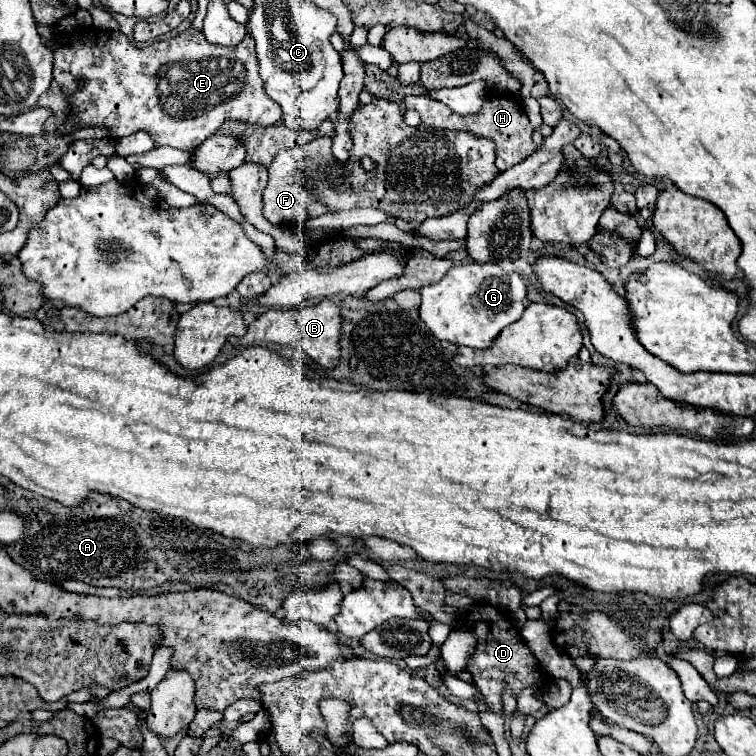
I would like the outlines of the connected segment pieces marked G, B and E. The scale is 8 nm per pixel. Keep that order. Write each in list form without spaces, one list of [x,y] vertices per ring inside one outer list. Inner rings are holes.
[[[498,264],[454,266],[444,280],[420,290],[420,320],[438,340],[448,340],[458,346],[486,350],[494,344],[498,334],[516,322],[526,308],[526,284],[516,272],[506,272]]]
[[[322,300],[320,304],[308,306],[308,308],[290,308],[290,310],[268,310],[260,314],[250,326],[248,332],[242,338],[236,338],[234,342],[238,346],[256,346],[266,342],[278,342],[286,346],[294,346],[302,352],[306,352],[316,364],[324,368],[334,368],[340,358],[340,326],[342,326],[342,312],[336,302]]]
[[[76,28],[74,32],[66,34],[64,42],[54,42],[54,80],[56,84],[64,90],[64,94],[68,96],[68,102],[70,102],[70,116],[68,116],[68,122],[64,122],[62,128],[56,130],[56,134],[68,134],[76,128],[82,128],[82,126],[104,126],[110,130],[110,138],[124,138],[124,136],[130,136],[138,130],[144,130],[152,136],[152,140],[160,146],[172,146],[172,148],[178,148],[178,150],[194,150],[196,146],[200,146],[208,136],[212,136],[216,132],[216,126],[224,124],[226,120],[240,120],[240,122],[252,122],[252,124],[262,124],[262,126],[272,126],[276,122],[280,122],[282,114],[280,114],[280,106],[276,106],[276,102],[272,102],[266,94],[264,94],[264,86],[260,82],[260,76],[258,76],[258,60],[256,60],[256,50],[254,50],[254,38],[250,34],[246,34],[244,42],[240,42],[240,46],[212,46],[204,34],[200,30],[194,30],[194,28],[188,28],[184,32],[180,32],[176,38],[172,40],[160,40],[160,42],[154,42],[146,46],[146,48],[136,48],[130,42],[128,38],[122,34],[122,32],[108,32],[108,30],[98,30],[98,28]]]

